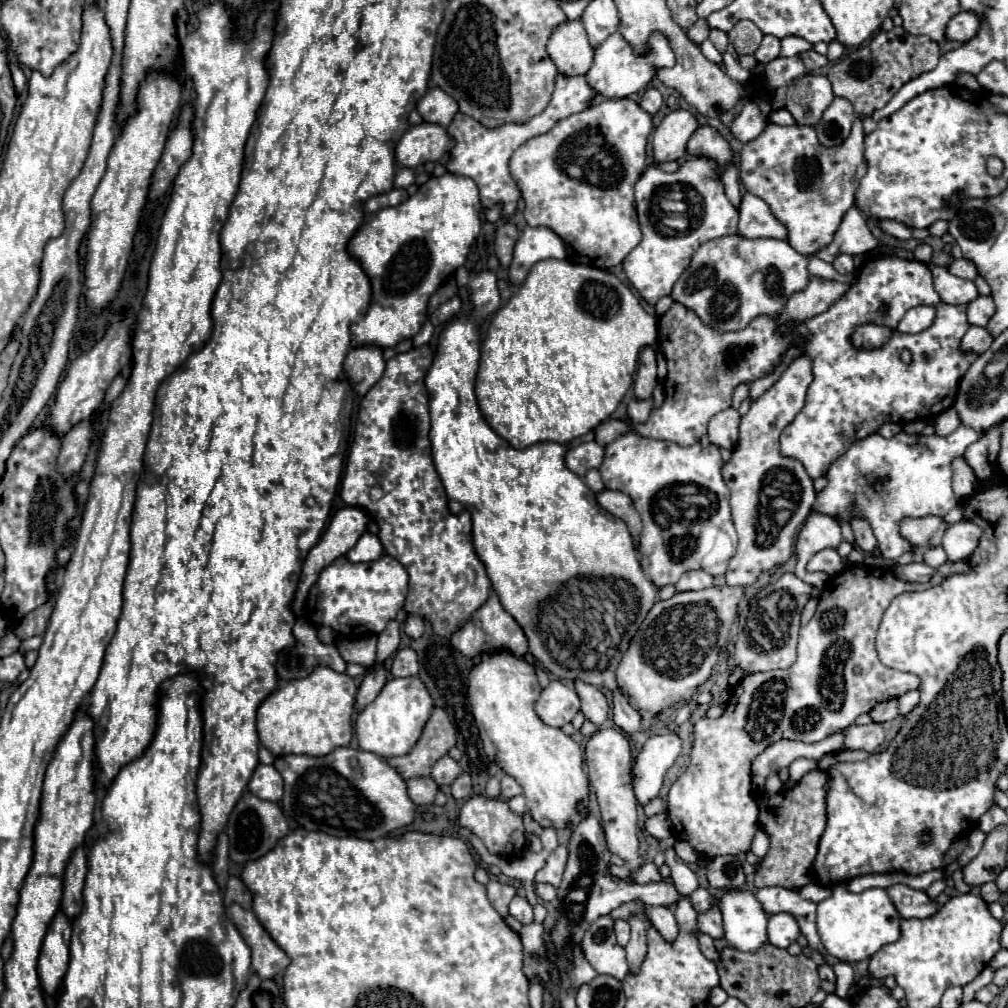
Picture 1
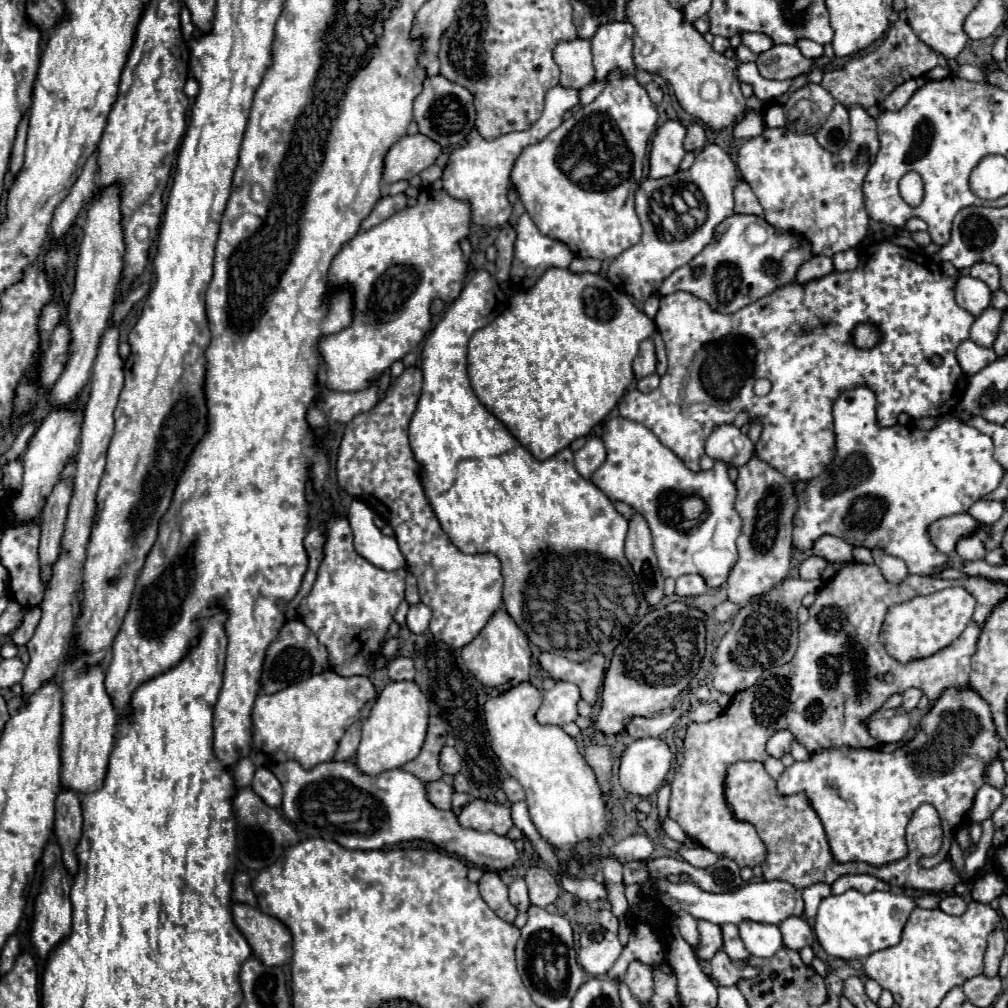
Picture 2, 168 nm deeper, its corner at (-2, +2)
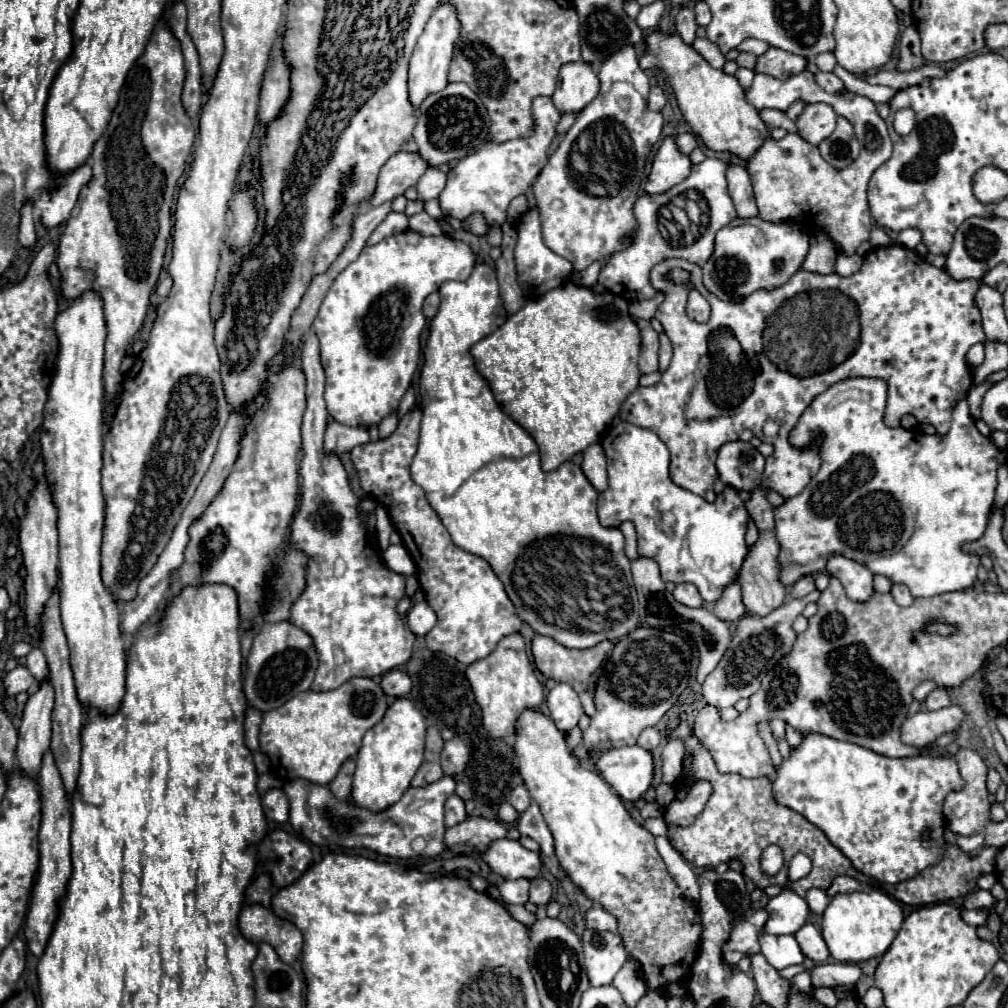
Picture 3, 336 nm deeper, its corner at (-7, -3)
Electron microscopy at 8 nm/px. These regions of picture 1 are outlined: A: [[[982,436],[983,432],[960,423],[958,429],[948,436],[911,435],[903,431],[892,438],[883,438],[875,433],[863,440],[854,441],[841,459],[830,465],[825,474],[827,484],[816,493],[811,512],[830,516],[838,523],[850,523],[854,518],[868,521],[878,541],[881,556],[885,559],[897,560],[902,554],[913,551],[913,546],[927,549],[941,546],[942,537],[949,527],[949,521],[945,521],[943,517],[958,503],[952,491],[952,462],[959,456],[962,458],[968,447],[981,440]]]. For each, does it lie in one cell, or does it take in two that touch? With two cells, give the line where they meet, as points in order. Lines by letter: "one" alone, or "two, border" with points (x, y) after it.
A: two, border (942, 517), (928, 515), (905, 518), (899, 524), (898, 529), (913, 545)

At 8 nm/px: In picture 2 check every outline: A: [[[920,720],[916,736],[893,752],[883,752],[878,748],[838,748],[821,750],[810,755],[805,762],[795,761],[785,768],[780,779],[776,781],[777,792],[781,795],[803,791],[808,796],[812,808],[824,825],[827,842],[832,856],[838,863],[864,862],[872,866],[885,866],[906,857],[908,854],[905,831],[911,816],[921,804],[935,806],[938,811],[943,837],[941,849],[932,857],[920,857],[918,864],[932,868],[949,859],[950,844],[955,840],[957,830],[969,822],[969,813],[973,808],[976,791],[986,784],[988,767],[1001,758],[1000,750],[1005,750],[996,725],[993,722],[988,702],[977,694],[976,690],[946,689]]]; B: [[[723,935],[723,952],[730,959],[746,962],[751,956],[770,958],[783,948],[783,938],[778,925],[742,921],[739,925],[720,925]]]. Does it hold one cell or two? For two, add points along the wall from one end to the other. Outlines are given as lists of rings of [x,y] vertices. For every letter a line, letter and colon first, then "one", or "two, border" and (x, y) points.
A: one
B: two, border (737, 925), (738, 935), (743, 947), (751, 955)

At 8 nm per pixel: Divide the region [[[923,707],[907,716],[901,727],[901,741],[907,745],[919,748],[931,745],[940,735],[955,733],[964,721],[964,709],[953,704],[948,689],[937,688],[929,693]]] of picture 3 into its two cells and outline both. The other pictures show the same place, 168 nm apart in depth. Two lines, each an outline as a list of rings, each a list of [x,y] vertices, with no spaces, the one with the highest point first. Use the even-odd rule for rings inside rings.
[[[937,688],[929,693],[923,702],[924,709],[929,711],[937,711],[950,706],[953,706],[950,690],[943,688]]]
[[[957,704],[937,711],[919,710],[918,713],[907,716],[904,721],[901,741],[919,748],[926,747],[944,733],[955,733],[964,717],[964,709]]]

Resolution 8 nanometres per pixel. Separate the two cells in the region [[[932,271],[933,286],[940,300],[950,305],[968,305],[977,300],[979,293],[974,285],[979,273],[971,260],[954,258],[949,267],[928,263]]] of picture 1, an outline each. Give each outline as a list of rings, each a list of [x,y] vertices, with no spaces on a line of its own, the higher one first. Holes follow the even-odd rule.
[[[954,258],[951,264],[949,264],[948,270],[954,276],[970,281],[976,281],[979,276],[978,268],[976,268],[974,263],[963,258]]]
[[[928,263],[927,266],[932,271],[933,286],[942,302],[950,305],[966,306],[973,300],[977,300],[979,293],[974,281],[954,276],[948,270],[948,267],[941,268],[933,263]]]

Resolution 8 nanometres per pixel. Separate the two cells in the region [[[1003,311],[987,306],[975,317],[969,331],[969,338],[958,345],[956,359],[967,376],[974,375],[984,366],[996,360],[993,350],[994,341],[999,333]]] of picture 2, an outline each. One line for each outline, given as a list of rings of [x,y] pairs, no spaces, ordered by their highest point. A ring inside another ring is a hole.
[[[987,306],[978,317],[975,317],[969,331],[970,340],[980,346],[993,347],[999,333],[1002,315],[1002,310]]]
[[[970,337],[964,339],[958,345],[955,355],[962,367],[962,371],[967,376],[976,374],[981,368],[996,360],[997,357],[993,347],[977,345],[976,342],[970,340]]]

